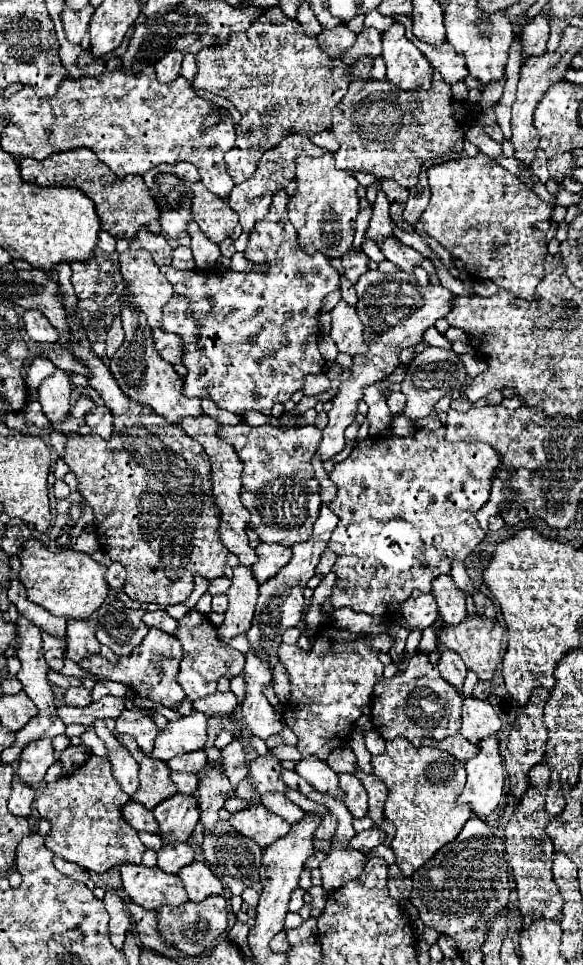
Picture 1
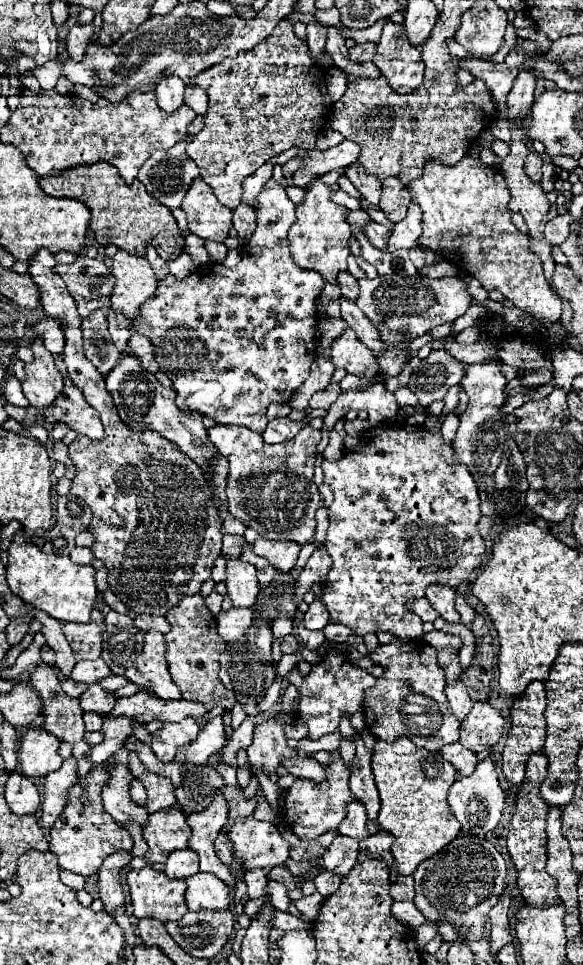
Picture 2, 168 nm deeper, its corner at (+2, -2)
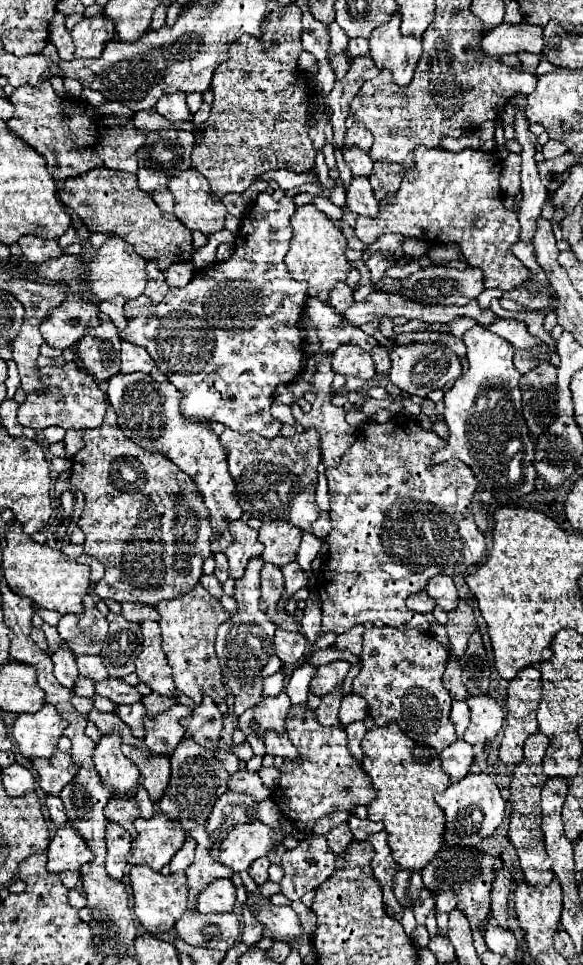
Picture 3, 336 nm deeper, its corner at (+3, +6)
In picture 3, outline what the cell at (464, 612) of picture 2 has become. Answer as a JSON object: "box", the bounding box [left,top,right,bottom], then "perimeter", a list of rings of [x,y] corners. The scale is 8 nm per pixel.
{"box":[444,601,476,659],"perimeter":[[[460,601],[458,607],[448,613],[448,621],[444,627],[450,637],[450,655],[460,659],[466,651],[466,643],[468,643],[470,635],[476,631],[476,619],[474,619],[472,607],[468,603]]]}

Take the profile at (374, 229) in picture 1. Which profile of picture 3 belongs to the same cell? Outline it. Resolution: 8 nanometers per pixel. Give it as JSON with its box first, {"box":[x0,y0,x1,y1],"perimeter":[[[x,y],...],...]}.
{"box":[342,147,372,177],"perimeter":[[[350,147],[342,151],[346,165],[352,169],[354,177],[370,177],[372,171],[372,159],[366,151],[358,149],[358,147]]]}

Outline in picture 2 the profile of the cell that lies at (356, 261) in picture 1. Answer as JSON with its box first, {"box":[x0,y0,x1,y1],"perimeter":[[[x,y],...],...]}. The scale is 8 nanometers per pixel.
{"box":[337,271,359,299],"perimeter":[[[343,271],[343,275],[337,277],[339,285],[341,285],[341,293],[343,297],[349,297],[349,299],[355,299],[359,295],[359,287],[357,287],[357,279],[349,273],[349,271]]]}

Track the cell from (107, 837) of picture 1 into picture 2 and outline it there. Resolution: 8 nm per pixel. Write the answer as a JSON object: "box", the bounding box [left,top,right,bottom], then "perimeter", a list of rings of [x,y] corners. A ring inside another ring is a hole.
{"box":[49,767,133,877],"perimeter":[[[97,767],[85,777],[83,783],[79,781],[67,791],[67,805],[49,833],[49,851],[57,855],[61,869],[87,877],[99,871],[107,855],[113,855],[115,851],[131,851],[133,839],[129,831],[121,827],[111,815],[107,815],[101,803],[101,793],[103,787],[107,787],[109,779],[111,773],[103,767]],[[83,797],[87,797],[89,803],[83,803]]]}

